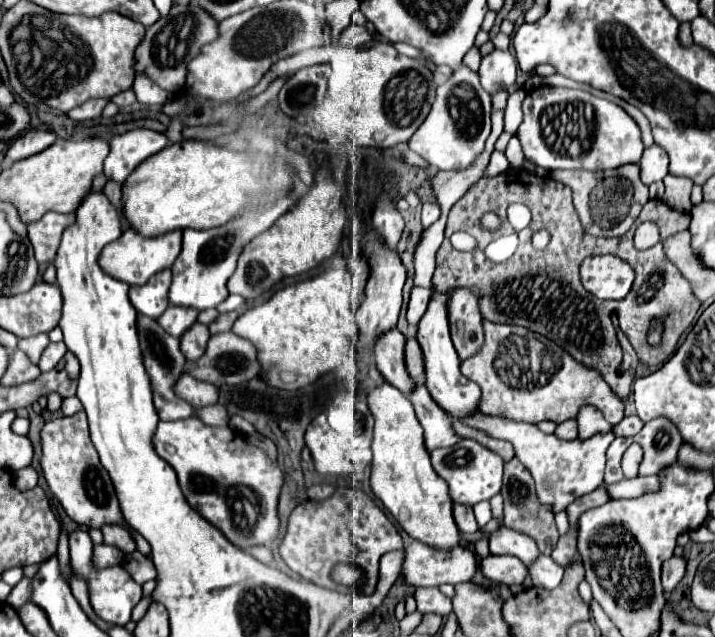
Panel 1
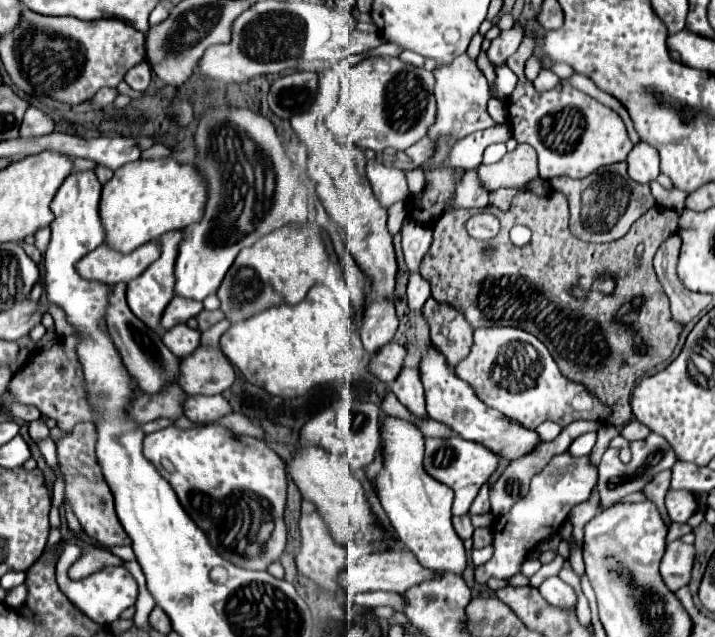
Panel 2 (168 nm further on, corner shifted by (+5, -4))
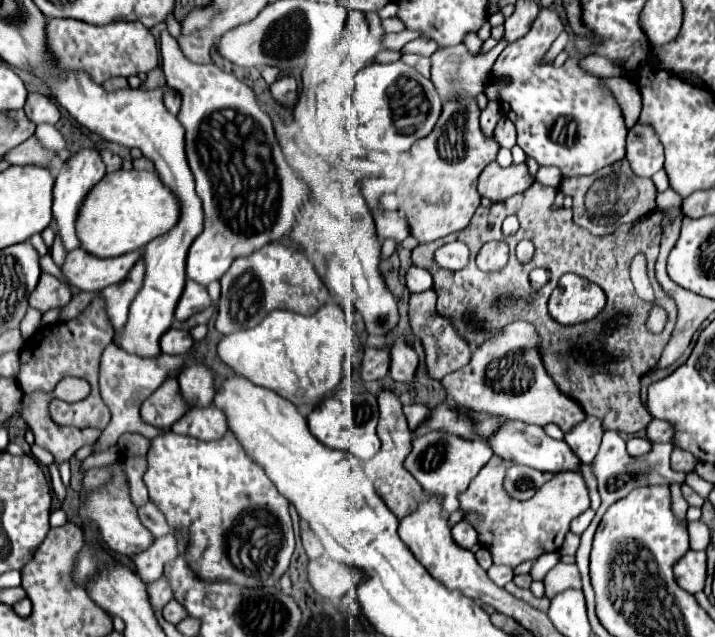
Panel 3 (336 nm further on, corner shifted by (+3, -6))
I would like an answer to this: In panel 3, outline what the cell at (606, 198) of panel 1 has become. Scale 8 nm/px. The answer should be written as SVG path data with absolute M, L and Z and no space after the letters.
M620 160L612 166L606 166L590 176L564 178L560 182L560 190L574 200L574 222L588 232L602 236L614 232L618 226L636 222L642 216L650 214L656 208L656 186L650 178L632 178L636 176L628 164L628 160Z

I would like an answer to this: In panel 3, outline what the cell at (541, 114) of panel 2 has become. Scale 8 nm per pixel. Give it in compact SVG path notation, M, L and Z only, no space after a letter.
M540 8L538 18L534 20L528 36L522 36L506 46L506 50L498 56L492 78L496 80L508 80L508 84L500 90L498 102L502 102L502 110L506 118L510 118L516 124L518 130L518 146L540 166L556 166L560 168L562 176L584 176L594 174L596 170L610 166L624 158L624 146L626 146L626 124L622 116L622 108L616 102L616 98L604 88L604 82L600 76L594 76L580 68L578 58L568 58L560 68L556 68L552 62L544 62L546 52L550 50L552 42L558 38L558 34L564 30L564 22L552 8Z

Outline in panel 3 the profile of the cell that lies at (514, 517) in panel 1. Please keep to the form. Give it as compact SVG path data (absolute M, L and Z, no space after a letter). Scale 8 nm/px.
M512 464L506 474L506 490L510 496L516 496L518 500L528 500L532 498L542 484L546 484L554 474L552 472L540 472L530 466L520 466Z

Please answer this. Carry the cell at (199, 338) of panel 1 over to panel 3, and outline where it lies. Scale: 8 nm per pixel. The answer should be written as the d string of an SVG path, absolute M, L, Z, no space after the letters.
M170 328L162 334L160 338L160 348L164 354L186 354L190 348L192 348L194 340L190 338L190 334L186 330L176 330L176 328Z

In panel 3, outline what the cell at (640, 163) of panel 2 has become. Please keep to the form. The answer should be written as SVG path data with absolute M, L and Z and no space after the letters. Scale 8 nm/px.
M636 122L628 130L626 158L636 176L650 178L664 166L664 146L660 144L660 138L650 124Z

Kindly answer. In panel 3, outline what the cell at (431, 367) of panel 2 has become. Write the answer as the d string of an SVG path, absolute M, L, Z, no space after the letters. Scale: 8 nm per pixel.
M510 420L504 422L504 428L500 432L496 432L496 436L492 436L492 440L488 440L488 444L492 446L492 450L514 464L524 464L524 466L532 466L536 470L546 470L546 472L566 472L566 470L580 470L582 462L580 458L572 452L572 448L564 442L564 440L554 440L550 436L546 436L546 432L540 426L532 426L532 424L524 424L520 420Z

